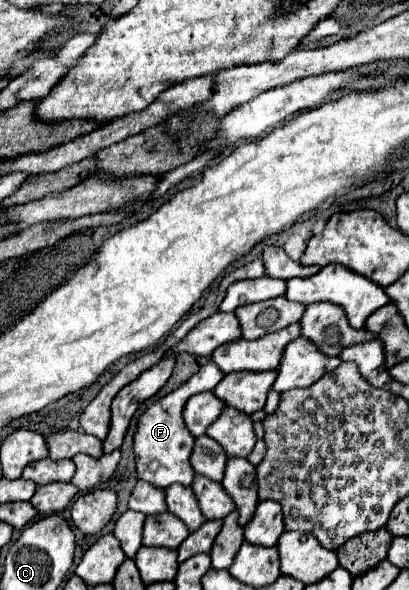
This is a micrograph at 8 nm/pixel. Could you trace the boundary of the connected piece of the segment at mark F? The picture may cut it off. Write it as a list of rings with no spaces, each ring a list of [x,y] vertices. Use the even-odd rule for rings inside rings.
[[[208,362],[204,364],[190,380],[186,380],[182,386],[178,386],[174,392],[166,394],[164,398],[160,398],[158,402],[150,404],[144,414],[140,416],[138,420],[138,428],[136,428],[136,434],[134,434],[134,456],[136,456],[136,472],[138,472],[138,478],[146,478],[146,482],[150,482],[152,486],[156,488],[168,488],[170,484],[182,484],[182,486],[190,486],[192,480],[148,480],[148,478],[194,478],[194,470],[190,466],[190,452],[192,452],[192,446],[194,446],[194,436],[188,432],[188,428],[184,426],[184,420],[182,420],[182,408],[186,404],[186,400],[198,392],[206,392],[206,390],[214,390],[214,386],[224,378],[224,374],[216,368],[216,364]]]

